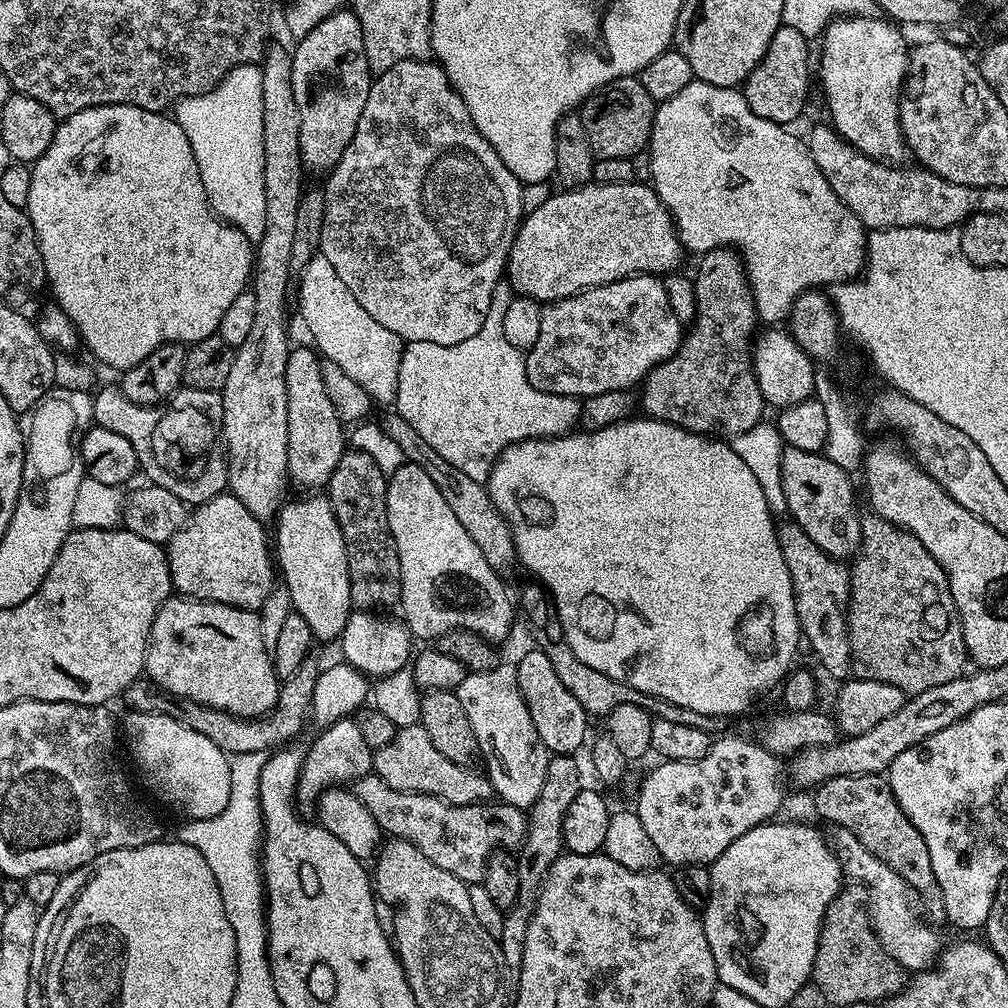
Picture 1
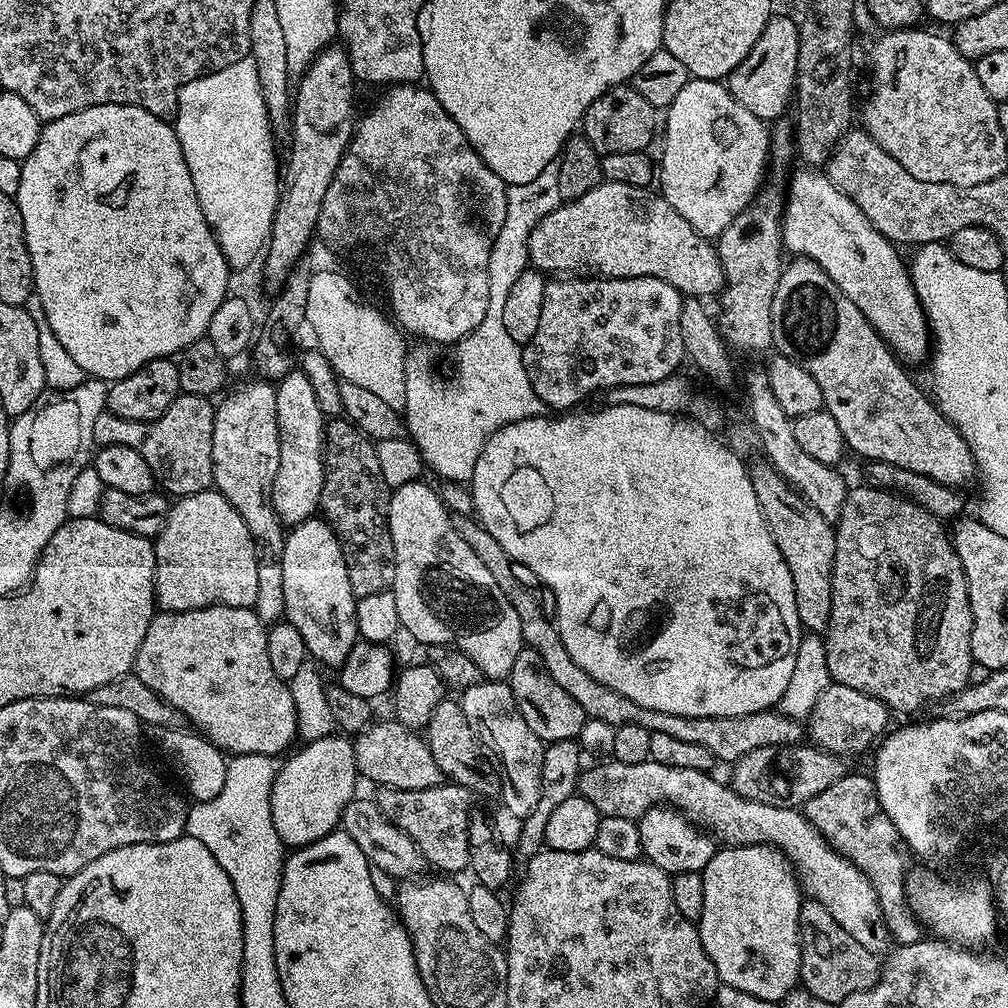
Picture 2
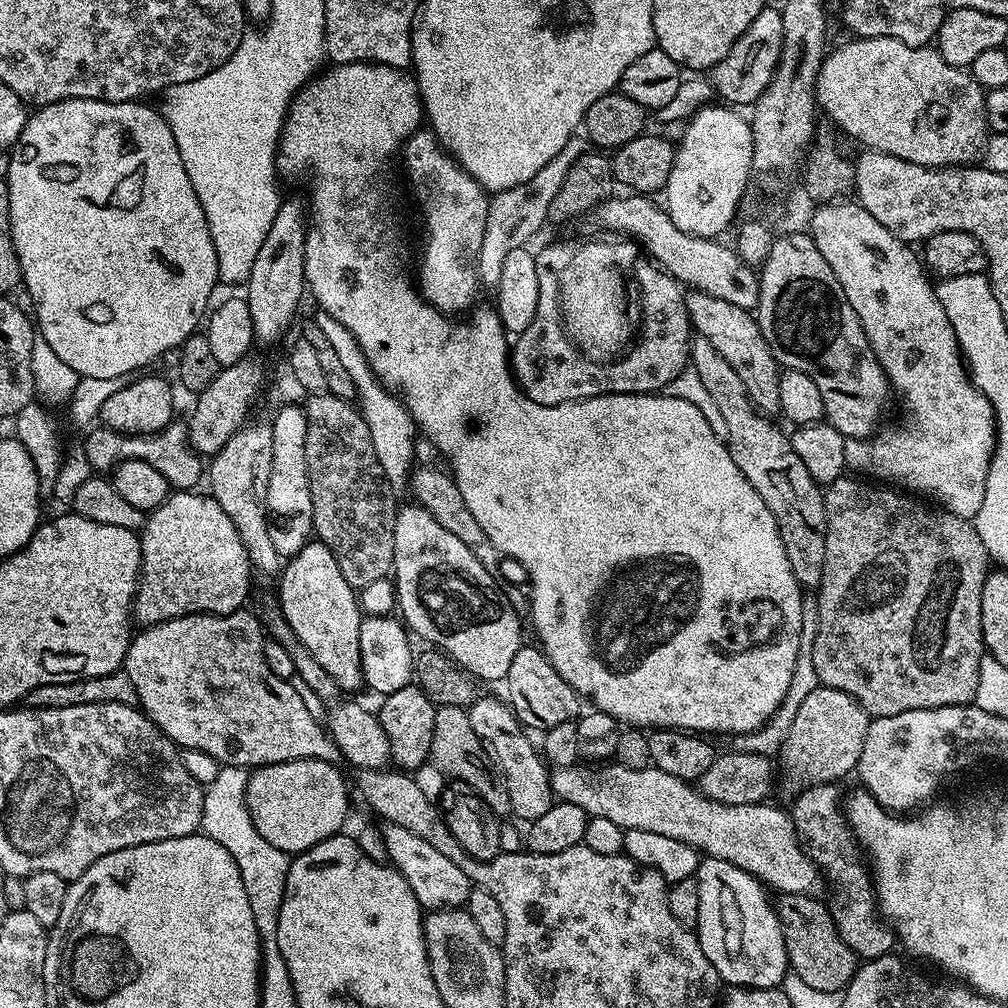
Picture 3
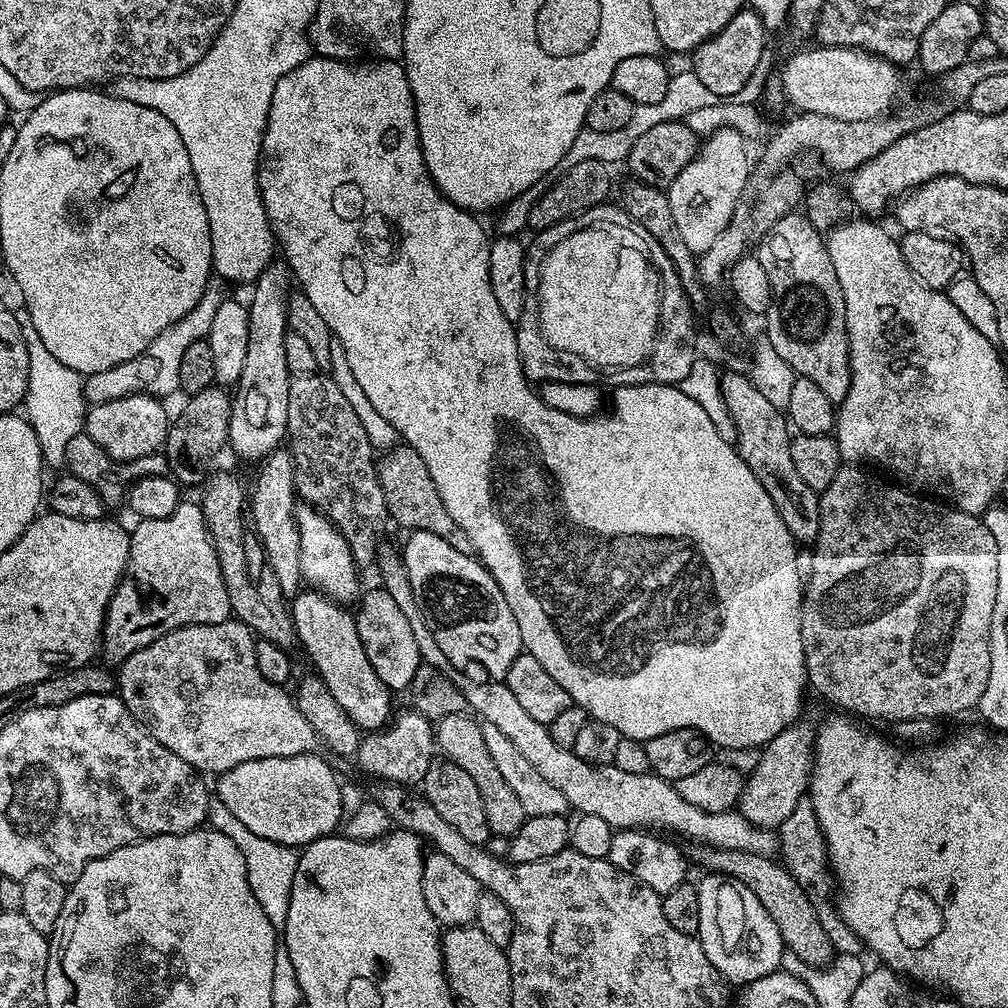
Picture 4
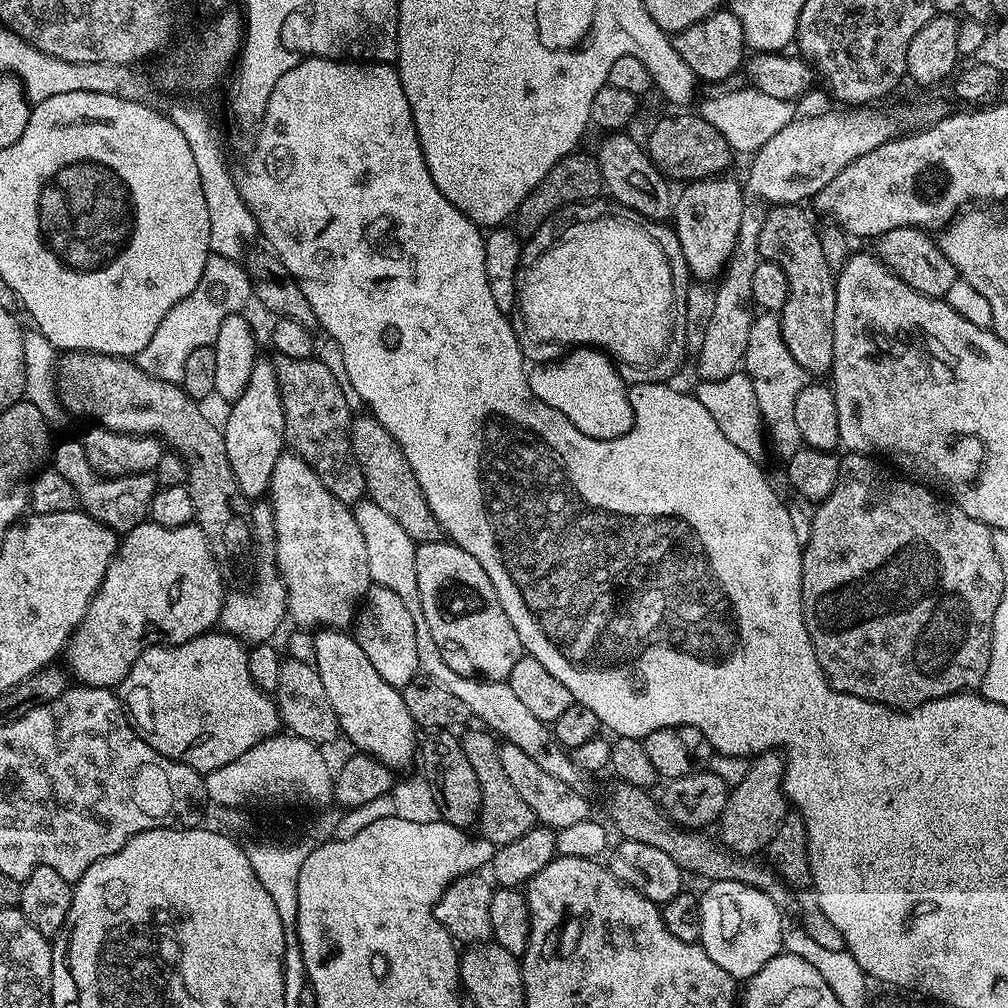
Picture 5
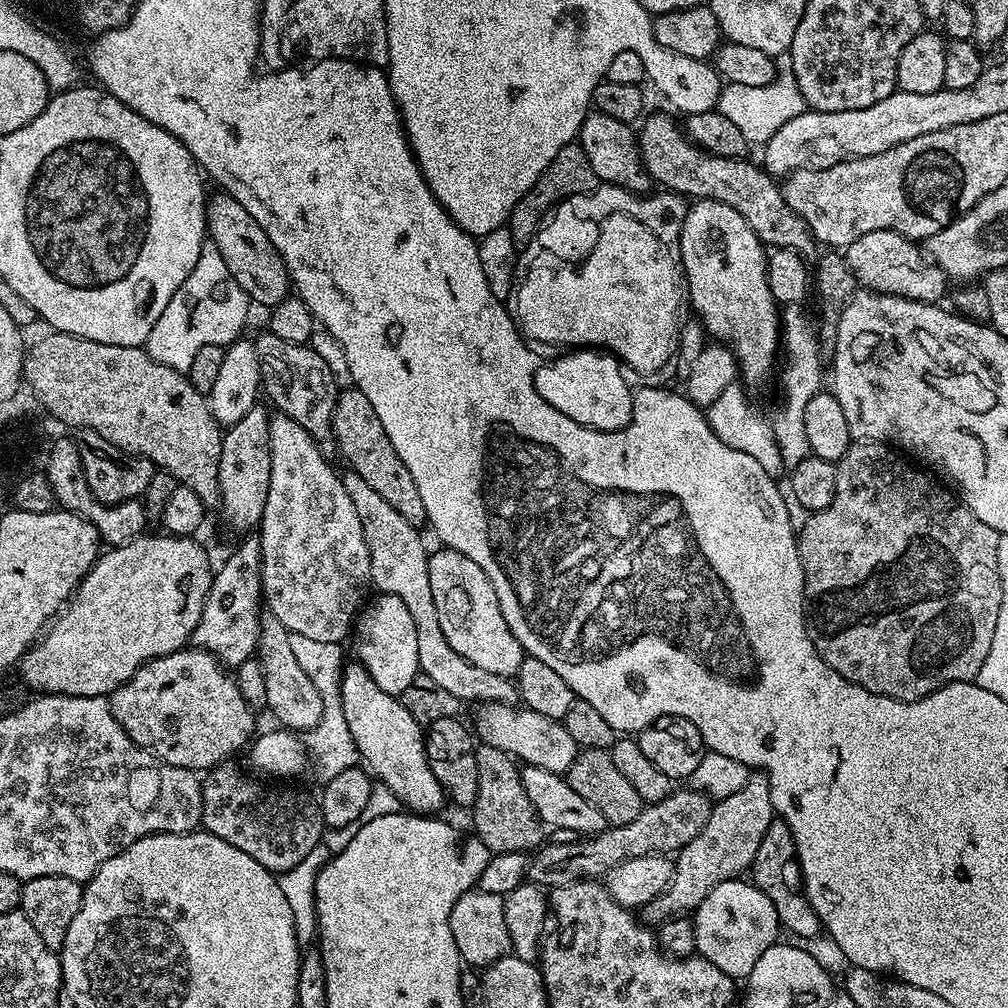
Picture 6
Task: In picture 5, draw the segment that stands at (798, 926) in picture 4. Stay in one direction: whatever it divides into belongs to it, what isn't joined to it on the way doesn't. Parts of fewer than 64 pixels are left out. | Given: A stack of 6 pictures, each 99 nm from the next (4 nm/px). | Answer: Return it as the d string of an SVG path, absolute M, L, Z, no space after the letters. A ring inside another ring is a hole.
M619 782L613 783L608 792L608 816L612 819L611 827L621 833L625 840L646 842L646 846L655 846L665 854L670 854L674 862L678 862L681 872L701 876L704 882L725 880L726 882L742 882L751 888L762 890L782 910L788 910L792 904L793 889L789 888L767 863L759 864L759 859L738 856L723 844L712 840L703 831L694 828L683 828L680 824L673 824L664 815L661 805L652 797L651 791L630 786Z

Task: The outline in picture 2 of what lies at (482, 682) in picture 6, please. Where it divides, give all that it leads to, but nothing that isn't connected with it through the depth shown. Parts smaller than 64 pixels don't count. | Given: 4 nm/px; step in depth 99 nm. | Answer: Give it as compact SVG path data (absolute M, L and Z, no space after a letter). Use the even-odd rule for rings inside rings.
M609 759L607 763L585 767L580 773L578 785L579 795L594 802L601 816L639 821L651 808L671 806L685 820L692 821L721 845L741 848L751 844L771 844L792 865L803 895L824 904L834 922L838 922L850 938L862 942L862 946L878 958L889 951L888 921L884 918L880 899L868 876L852 860L829 846L823 834L804 817L803 811L766 806L766 802L750 802L725 781L723 784L707 772L662 766L652 759L637 764Z

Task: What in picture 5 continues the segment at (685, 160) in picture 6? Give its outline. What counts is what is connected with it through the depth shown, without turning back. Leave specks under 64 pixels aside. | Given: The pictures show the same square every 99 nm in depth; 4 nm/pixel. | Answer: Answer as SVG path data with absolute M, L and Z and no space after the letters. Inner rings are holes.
M777 204L767 209L760 231L760 254L772 260L786 274L788 297L780 309L781 334L786 349L803 370L820 378L831 373L836 325L836 276L822 255L817 225L812 225L803 207Z

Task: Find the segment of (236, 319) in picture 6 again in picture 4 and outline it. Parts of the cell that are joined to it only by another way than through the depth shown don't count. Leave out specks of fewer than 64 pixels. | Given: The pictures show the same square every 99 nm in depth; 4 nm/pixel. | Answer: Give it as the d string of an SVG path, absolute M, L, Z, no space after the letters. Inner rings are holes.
M209 283L202 298L199 299L199 304L173 326L168 327L162 334L158 334L142 355L136 355L134 359L111 367L110 370L98 371L96 374L85 377L85 399L93 405L138 392L145 392L148 395L161 398L169 398L168 396L173 393L176 394L180 389L179 363L182 362L182 357L186 354L186 349L191 343L207 339L210 325L214 322L214 315L224 299L221 287L223 287L221 283Z

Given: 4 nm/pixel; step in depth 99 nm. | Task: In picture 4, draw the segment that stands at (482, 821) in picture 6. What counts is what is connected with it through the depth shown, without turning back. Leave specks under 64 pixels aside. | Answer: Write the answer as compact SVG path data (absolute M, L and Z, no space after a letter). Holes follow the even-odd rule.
M468 712L446 714L446 718L439 720L434 728L436 747L447 759L462 766L462 770L466 770L466 774L470 774L470 778L474 778L475 784L478 785L478 794L482 794L482 806L486 806L486 822L489 833L493 836L511 838L524 825L526 819L522 810L522 802L518 802L514 790L510 790L509 784L502 779L502 773L498 771L496 763L490 759L480 725L481 721Z

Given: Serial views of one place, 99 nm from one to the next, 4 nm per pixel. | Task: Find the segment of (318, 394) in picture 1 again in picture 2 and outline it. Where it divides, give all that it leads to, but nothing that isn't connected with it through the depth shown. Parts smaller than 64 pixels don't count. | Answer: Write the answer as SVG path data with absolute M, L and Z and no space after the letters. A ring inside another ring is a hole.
M299 370L287 372L275 385L278 414L278 474L274 474L272 505L284 526L295 526L313 519L320 506L324 485L324 430L326 417L314 398L310 378Z

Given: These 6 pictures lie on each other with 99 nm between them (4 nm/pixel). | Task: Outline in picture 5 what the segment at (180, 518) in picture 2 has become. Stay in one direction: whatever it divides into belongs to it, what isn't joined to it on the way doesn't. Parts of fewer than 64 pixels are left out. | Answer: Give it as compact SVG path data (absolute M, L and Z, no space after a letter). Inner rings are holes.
M145 522L134 526L134 530L130 530L119 541L116 549L116 556L110 562L110 566L106 570L106 574L102 578L102 586L96 591L96 597L90 602L90 606L86 610L86 614L82 618L82 622L74 630L74 634L68 639L68 647L66 649L66 657L68 656L68 664L66 668L73 677L76 676L81 685L90 688L110 688L115 689L130 674L130 666L134 666L134 662L138 662L147 648L155 648L157 646L173 644L181 644L187 640L192 640L196 636L203 636L205 632L215 629L220 619L220 611L222 610L222 602L226 595L226 587L224 588L224 580L220 577L222 572L221 565L216 563L216 555L213 554L211 546L208 544L206 534L200 528L200 525L193 522L186 526L158 526L151 522Z

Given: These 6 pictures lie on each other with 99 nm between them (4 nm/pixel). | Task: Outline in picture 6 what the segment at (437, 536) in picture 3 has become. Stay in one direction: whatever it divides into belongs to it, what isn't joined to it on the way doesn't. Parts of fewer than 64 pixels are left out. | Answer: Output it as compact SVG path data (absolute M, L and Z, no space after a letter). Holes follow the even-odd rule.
M441 547L439 551L429 555L428 569L430 594L434 598L438 626L442 626L446 642L454 646L458 655L478 666L478 670L486 670L486 674L515 677L526 653L518 638L514 638L510 626L506 626L506 618L502 618L502 606L498 606L498 594L494 594L490 578L486 578L482 566L470 562L466 554L446 547Z

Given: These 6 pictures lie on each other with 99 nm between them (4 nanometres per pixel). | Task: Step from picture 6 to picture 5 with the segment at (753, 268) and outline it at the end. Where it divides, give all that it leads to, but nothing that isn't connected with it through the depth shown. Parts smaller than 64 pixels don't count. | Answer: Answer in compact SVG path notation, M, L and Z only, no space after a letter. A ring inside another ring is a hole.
M724 178L691 181L685 187L688 189L674 200L674 227L680 243L680 256L700 282L711 281L711 276L719 277L725 271L736 249L746 207L741 181L720 179Z

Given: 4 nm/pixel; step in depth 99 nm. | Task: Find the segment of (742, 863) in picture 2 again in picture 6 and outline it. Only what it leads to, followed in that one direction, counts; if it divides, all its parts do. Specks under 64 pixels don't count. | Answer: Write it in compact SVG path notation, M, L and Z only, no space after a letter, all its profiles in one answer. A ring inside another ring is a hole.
M744 878L727 880L714 886L714 890L710 890L710 894L706 894L704 901L696 907L692 925L698 955L718 966L722 974L732 977L736 982L743 981L750 974L750 970L754 970L754 962L758 962L758 958L762 958L762 954L766 954L766 950L770 950L770 946L777 943L782 935L778 910L774 910L774 902L770 902L770 898L762 894L762 890L758 890L755 884Z

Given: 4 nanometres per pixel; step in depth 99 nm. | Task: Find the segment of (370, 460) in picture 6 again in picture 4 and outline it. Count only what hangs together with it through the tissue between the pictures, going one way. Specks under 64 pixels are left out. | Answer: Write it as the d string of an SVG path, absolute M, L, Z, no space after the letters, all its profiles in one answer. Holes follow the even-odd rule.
M403 442L397 443L395 448L379 457L376 477L386 498L389 517L395 523L397 520L404 530L438 534L438 538L450 542L454 550L467 556L476 556L474 542L470 542L466 530L462 530L462 526L458 526L458 522L454 522L453 516L446 511L442 494L438 494L438 486L434 486L434 478L430 478L430 470L426 470L426 462L422 462L422 454L418 454L418 450Z

